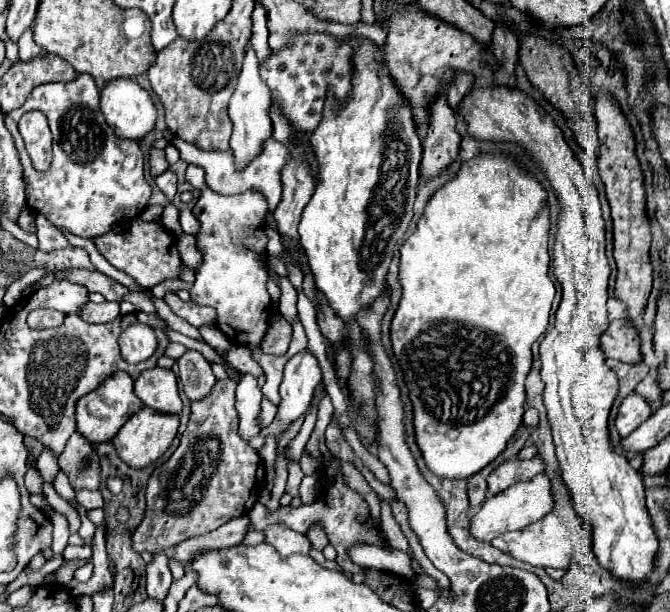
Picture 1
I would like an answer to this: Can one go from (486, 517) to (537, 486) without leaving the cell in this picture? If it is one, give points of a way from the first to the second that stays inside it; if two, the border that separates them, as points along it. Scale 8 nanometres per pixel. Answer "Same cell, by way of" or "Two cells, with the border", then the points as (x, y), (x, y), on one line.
Same cell, by way of (513, 498)

